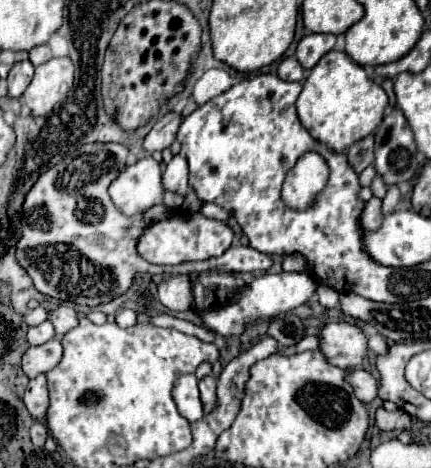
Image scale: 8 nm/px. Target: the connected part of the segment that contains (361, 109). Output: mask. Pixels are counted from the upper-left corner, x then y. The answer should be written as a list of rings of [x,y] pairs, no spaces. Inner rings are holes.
[[[331,50],[315,64],[315,68],[311,68],[311,72],[309,72],[309,76],[303,84],[303,92],[297,98],[297,114],[299,114],[301,124],[309,130],[309,134],[315,140],[319,140],[321,144],[325,144],[327,148],[331,148],[335,152],[343,152],[351,144],[355,144],[355,142],[363,140],[365,136],[369,136],[381,124],[388,102],[385,90],[367,76],[363,66],[355,64],[345,52]]]

